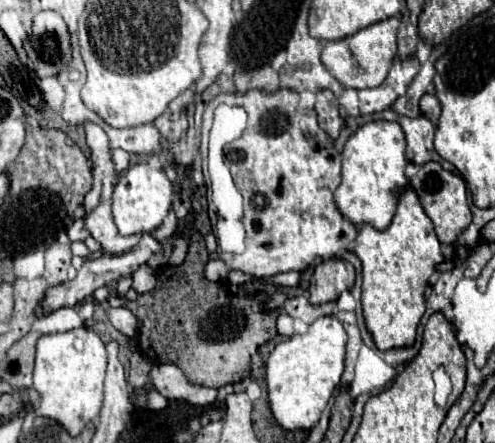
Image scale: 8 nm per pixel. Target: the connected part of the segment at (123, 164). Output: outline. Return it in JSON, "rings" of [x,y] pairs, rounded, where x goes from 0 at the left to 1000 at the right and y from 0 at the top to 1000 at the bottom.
{"rings":[[[228,336],[228,368],[232,368],[232,395],[248,391],[257,377],[261,377],[261,350],[244,336]]]}

